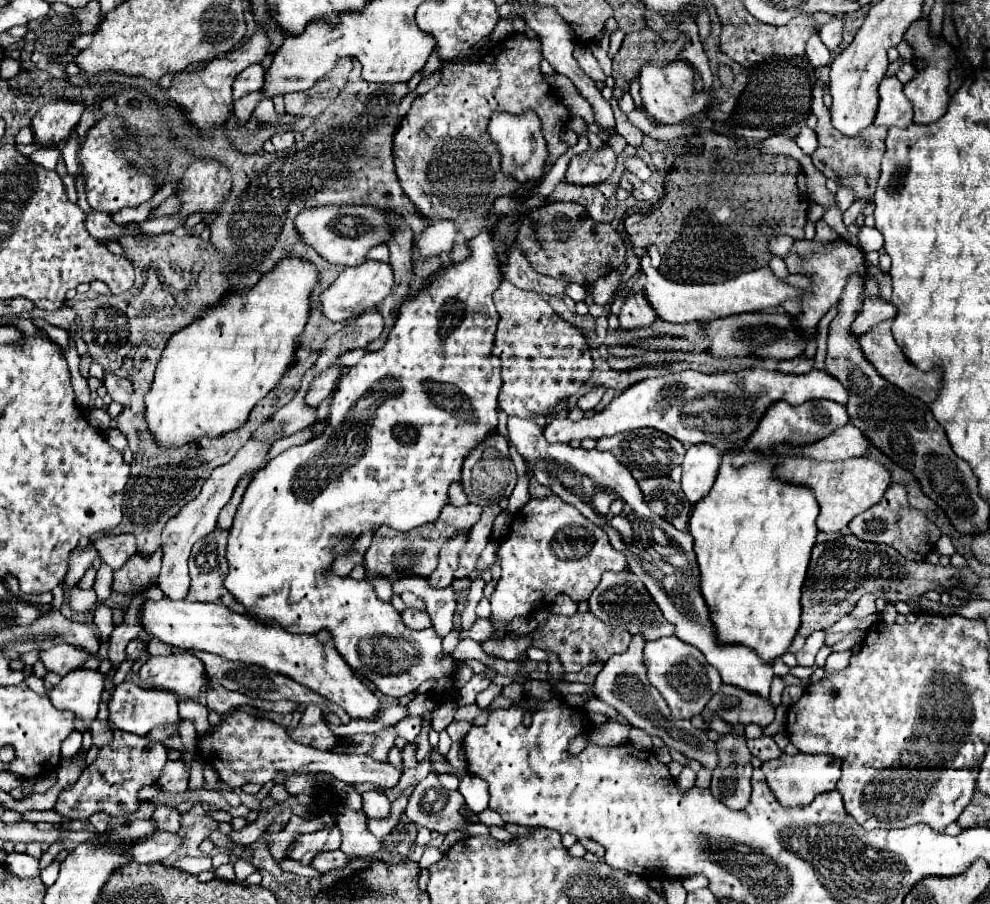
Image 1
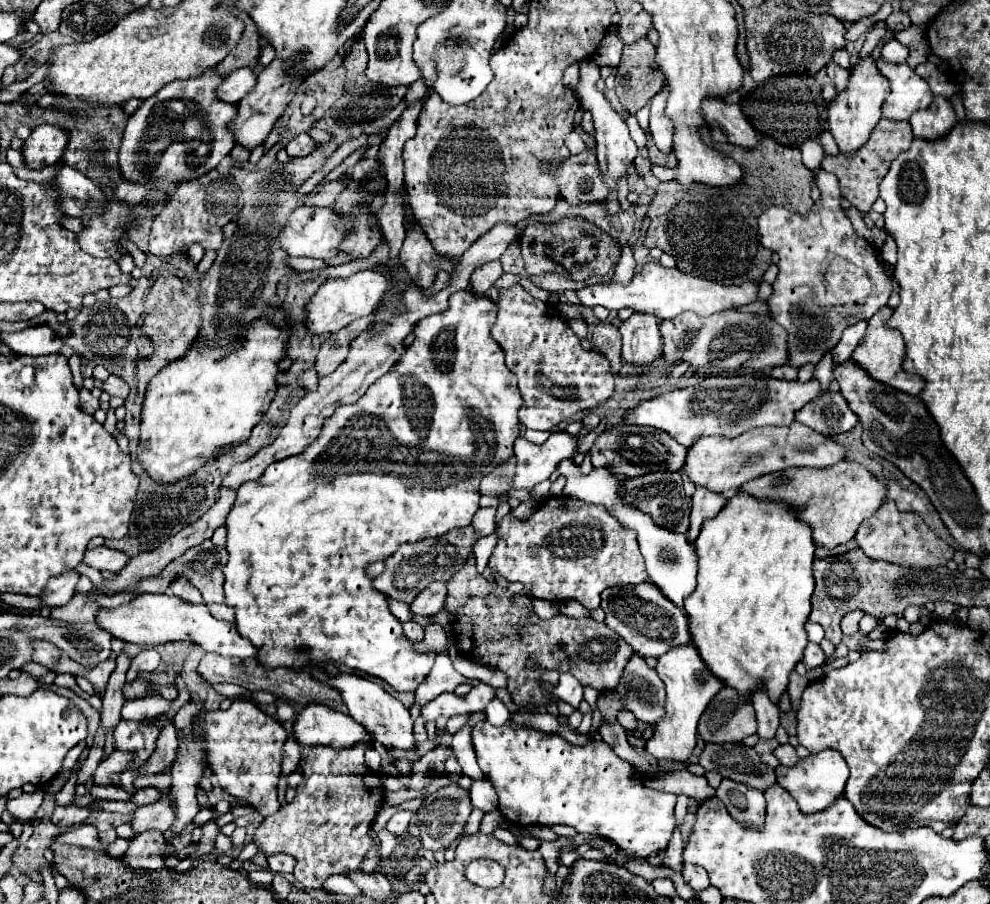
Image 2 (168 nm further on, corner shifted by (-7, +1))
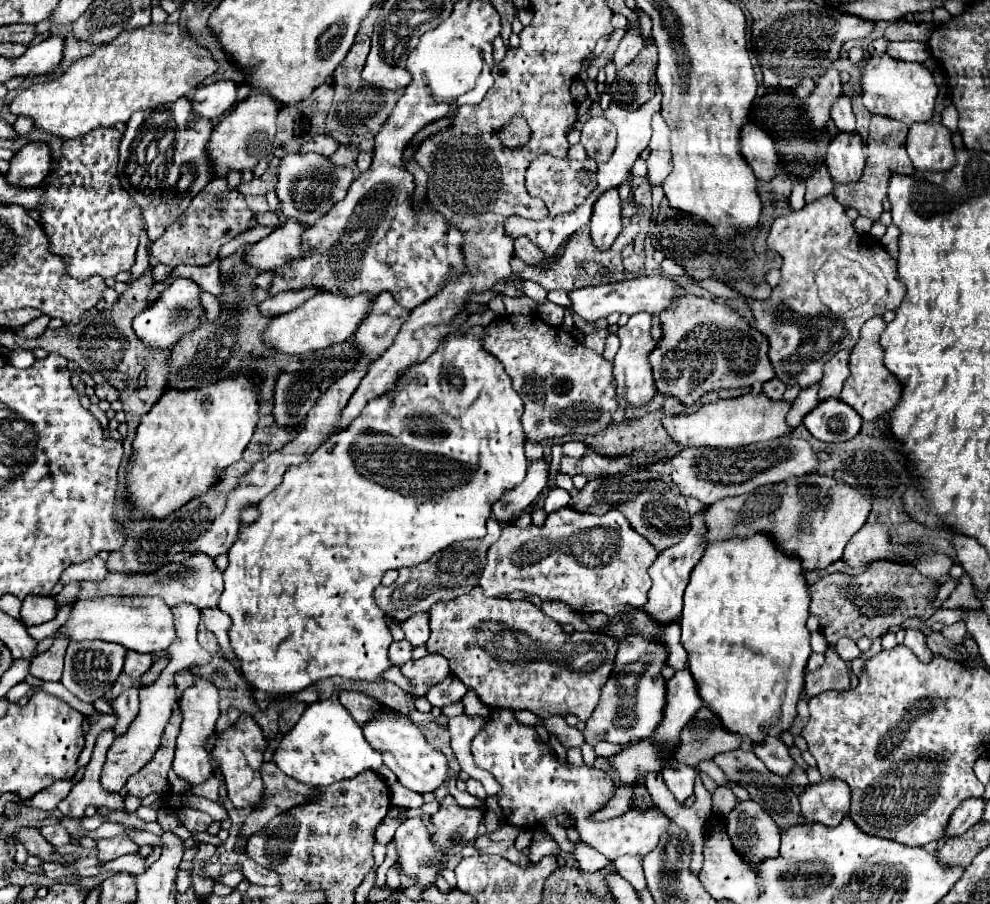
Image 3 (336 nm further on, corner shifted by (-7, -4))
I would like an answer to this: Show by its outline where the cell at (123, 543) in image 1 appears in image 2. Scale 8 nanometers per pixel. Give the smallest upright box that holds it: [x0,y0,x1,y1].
[84,547,130,573]

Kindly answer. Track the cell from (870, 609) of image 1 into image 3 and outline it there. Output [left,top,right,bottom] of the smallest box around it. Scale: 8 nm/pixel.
[834,638,862,662]

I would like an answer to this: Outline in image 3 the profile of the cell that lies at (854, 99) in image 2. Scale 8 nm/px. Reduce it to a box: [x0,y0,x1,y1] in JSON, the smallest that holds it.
[826,134,866,184]

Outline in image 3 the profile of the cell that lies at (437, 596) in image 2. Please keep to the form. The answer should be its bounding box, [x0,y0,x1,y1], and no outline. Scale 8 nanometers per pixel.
[402,612,430,648]

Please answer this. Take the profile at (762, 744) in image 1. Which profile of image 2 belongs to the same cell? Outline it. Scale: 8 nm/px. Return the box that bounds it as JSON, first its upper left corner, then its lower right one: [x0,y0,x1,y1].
[774,743,798,765]

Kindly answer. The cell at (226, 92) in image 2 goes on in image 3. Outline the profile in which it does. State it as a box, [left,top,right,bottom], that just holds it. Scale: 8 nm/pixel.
[192,80,238,120]

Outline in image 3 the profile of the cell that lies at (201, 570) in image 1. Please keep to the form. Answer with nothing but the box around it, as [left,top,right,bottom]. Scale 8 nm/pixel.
[56,554,224,608]

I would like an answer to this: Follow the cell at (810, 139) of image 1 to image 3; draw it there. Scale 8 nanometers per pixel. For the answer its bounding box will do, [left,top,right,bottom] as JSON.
[790,180,806,210]

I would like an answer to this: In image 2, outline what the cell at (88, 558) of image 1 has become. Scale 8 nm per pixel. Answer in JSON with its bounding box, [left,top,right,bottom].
[40,567,82,607]

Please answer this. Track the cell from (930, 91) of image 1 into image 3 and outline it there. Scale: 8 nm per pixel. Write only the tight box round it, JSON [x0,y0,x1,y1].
[906,124,956,172]

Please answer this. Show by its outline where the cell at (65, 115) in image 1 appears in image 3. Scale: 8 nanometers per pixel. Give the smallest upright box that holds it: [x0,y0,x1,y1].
[6,142,50,188]

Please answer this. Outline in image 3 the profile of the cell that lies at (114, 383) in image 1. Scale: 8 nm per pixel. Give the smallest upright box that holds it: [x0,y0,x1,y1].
[94,382,120,402]

